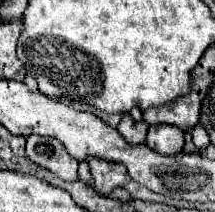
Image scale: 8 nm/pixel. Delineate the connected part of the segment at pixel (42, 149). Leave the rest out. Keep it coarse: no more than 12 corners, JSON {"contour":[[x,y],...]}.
{"contour":[[30,135],[26,155],[54,175],[76,181],[78,161],[54,137]]}

